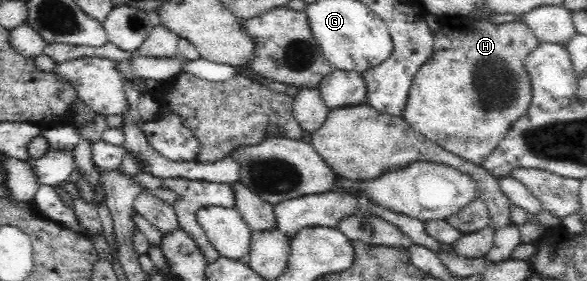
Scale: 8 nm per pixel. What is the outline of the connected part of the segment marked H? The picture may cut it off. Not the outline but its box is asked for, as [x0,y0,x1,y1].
[403,16,540,165]

